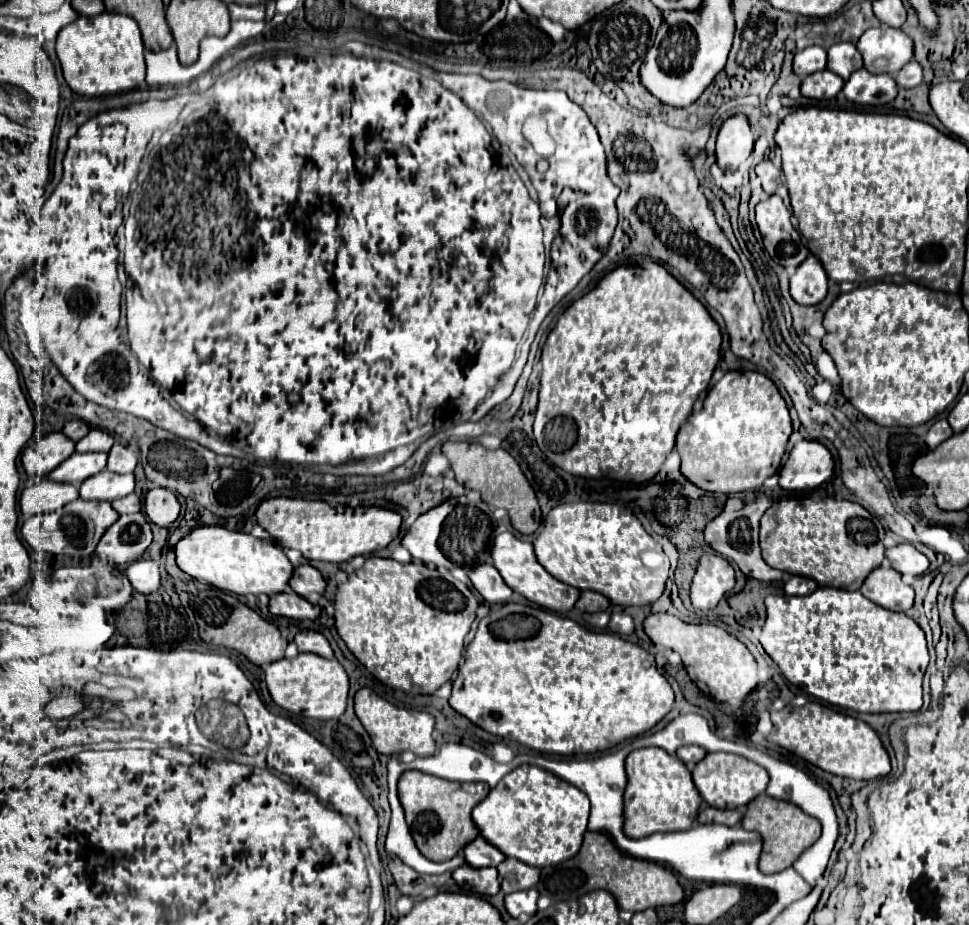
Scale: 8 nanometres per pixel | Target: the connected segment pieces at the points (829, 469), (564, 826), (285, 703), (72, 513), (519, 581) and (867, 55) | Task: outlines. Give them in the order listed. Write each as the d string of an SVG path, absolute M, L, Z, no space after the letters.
M799 440L793 450L789 452L789 458L779 470L779 486L785 490L813 490L819 488L823 482L827 482L833 476L833 456L831 452L821 444L821 442L809 442L809 440Z
M523 764L509 772L487 798L473 808L473 822L487 842L505 856L537 868L573 858L581 848L587 818L589 798L579 788L531 764Z
M297 654L295 658L281 658L271 662L265 674L267 688L275 704L293 714L303 714L317 720L337 720L345 712L349 678L335 658L325 660L319 654Z
M77 498L75 502L63 506L63 514L51 512L51 514L43 514L43 516L31 516L21 526L21 530L23 530L21 536L37 552L85 558L85 556L91 556L95 552L99 538L117 518L119 518L119 514L111 508L109 502L87 502L87 500Z
M503 532L503 534L495 536L491 556L493 556L493 566L499 570L499 574L505 580L505 584L511 590L519 592L521 596L525 596L527 600L554 613L567 612L567 610L571 610L575 606L575 602L577 602L577 598L579 598L581 592L577 588L573 588L569 584L563 584L557 578L553 578L537 562L531 542L523 542L519 538L515 538L511 532Z
M879 26L867 30L857 48L863 54L865 68L871 74L891 74L895 76L913 58L913 40L891 26Z

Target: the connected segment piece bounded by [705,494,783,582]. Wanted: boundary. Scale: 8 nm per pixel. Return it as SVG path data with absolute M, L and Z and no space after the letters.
M763 494L755 496L753 502L747 502L737 512L721 512L705 528L705 542L715 552L733 560L747 578L755 578L755 580L761 580L761 582L775 582L775 580L783 578L781 570L775 570L769 564L765 564L765 560L761 558L761 548L759 548L759 520L769 506L771 506L771 500L767 496L763 496Z

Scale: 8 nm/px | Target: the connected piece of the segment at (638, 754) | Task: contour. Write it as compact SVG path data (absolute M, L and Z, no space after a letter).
M639 748L627 756L625 770L627 786L623 796L623 830L627 836L643 838L653 832L675 832L693 826L701 806L701 796L693 786L691 772L679 758L669 756L663 748Z

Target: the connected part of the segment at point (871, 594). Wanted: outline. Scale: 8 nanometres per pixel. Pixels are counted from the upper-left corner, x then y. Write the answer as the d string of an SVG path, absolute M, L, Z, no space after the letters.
M889 566L875 568L861 586L861 594L893 612L905 612L913 606L913 588L901 580L901 574Z

